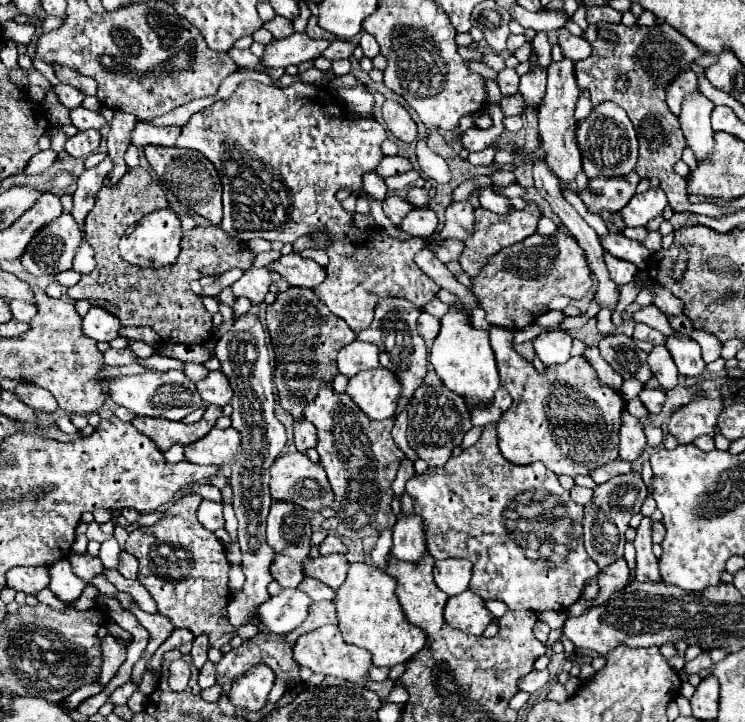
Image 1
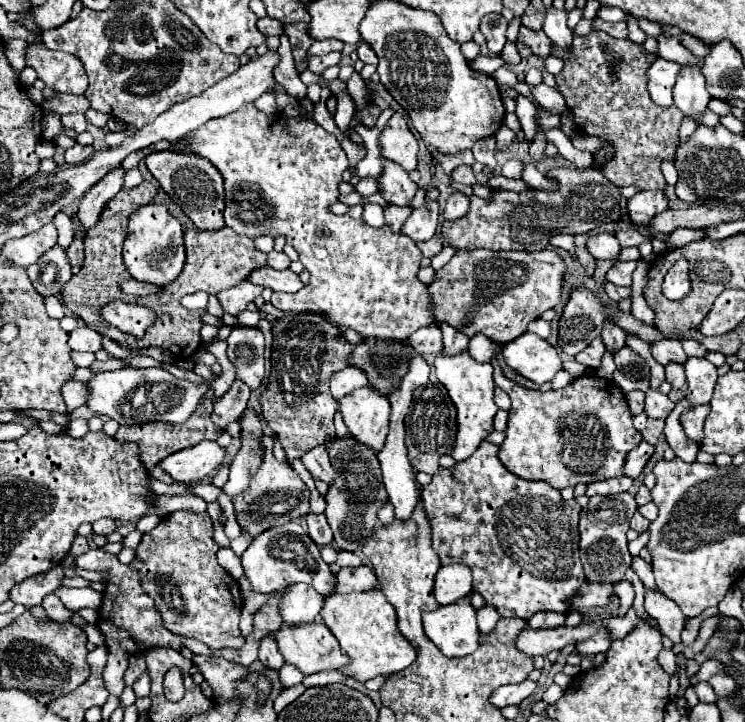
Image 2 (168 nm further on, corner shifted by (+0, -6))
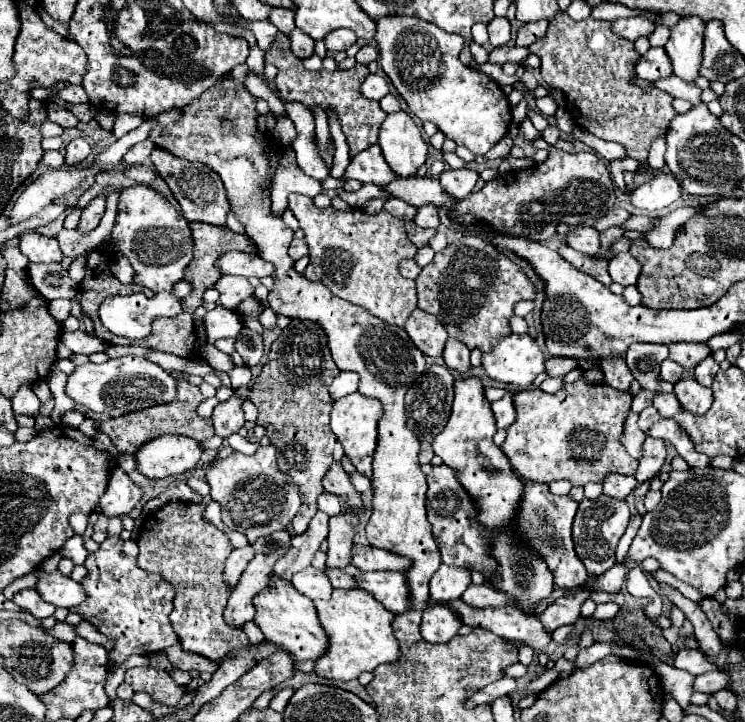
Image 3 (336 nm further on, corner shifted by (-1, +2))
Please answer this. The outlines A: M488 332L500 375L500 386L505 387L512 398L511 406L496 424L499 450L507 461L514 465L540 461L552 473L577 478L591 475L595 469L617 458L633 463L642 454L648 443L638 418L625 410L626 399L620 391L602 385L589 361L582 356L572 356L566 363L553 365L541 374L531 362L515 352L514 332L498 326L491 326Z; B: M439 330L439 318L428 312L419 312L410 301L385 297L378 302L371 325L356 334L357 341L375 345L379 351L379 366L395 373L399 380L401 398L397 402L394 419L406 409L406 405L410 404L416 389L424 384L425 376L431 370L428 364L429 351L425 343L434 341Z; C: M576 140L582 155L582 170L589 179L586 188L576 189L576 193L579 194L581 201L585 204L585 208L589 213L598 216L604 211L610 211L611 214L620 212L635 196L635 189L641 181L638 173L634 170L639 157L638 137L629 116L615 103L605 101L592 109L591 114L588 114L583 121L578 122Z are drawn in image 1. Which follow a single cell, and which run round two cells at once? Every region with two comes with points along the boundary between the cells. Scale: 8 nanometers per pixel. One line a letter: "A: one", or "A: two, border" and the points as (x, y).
A: two, border (624, 409), (622, 411), (622, 424), (619, 430), (618, 457)
B: two, border (420, 312), (416, 319), (416, 328), (419, 336), (425, 342)
C: two, border (634, 170), (623, 176), (595, 176), (589, 179)

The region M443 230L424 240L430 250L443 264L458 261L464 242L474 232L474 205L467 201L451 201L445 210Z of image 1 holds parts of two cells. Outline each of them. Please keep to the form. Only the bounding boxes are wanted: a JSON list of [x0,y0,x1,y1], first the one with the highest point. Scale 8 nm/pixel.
[[434,200,474,242],[424,237,464,264]]

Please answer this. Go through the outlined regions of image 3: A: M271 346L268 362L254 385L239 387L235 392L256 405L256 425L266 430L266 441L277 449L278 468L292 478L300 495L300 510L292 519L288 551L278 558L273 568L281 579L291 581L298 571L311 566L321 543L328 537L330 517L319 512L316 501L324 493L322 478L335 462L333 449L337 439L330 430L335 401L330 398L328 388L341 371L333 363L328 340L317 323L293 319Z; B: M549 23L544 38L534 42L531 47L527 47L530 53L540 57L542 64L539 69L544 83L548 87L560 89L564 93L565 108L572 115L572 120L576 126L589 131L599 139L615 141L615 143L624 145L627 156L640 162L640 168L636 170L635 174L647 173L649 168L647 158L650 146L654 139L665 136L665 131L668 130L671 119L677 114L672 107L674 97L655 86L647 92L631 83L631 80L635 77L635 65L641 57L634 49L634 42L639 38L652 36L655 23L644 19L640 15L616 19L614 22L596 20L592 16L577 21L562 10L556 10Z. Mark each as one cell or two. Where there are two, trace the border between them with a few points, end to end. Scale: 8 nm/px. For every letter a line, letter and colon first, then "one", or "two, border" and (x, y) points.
A: two, border (318, 512), (311, 517), (305, 531), (301, 534), (292, 535)
B: two, border (611, 22), (610, 28), (613, 31), (633, 42)

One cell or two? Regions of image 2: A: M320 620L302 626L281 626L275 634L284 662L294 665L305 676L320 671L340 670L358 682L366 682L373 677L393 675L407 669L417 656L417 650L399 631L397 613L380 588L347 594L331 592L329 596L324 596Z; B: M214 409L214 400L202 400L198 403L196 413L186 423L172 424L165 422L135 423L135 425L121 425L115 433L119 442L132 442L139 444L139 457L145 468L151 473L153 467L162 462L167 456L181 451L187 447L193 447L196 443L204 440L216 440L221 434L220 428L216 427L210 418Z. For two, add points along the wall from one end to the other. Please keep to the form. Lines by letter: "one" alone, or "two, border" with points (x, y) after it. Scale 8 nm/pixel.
A: two, border (320, 621), (334, 636), (340, 650), (349, 659), (349, 662), (339, 669)
B: one

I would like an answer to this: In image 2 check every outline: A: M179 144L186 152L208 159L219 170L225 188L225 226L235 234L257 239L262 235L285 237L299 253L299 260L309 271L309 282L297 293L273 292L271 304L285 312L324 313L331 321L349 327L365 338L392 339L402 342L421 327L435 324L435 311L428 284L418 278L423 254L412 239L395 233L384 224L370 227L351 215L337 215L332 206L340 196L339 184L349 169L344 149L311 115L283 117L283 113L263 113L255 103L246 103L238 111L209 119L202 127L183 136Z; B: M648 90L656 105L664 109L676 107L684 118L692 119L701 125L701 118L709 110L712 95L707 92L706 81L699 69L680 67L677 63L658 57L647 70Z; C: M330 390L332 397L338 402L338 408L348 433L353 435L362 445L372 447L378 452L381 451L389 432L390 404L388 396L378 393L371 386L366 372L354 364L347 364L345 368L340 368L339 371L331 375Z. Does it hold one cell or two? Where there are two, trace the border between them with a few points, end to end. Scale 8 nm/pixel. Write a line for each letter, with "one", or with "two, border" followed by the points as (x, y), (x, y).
A: one
B: two, border (681, 67), (672, 91), (674, 106)
C: two, border (369, 384), (355, 388), (338, 402)

